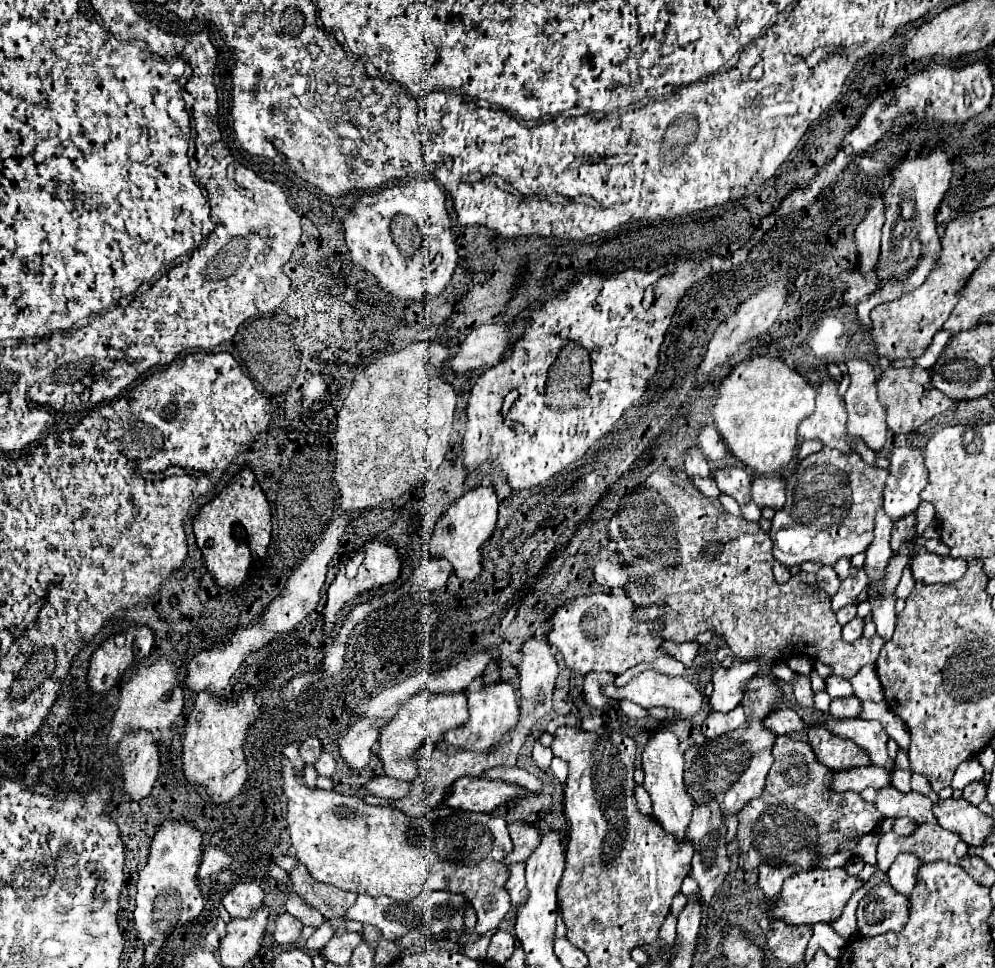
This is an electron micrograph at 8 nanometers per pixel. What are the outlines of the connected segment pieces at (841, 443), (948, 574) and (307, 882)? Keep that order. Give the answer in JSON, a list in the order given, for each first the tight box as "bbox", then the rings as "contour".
[{"bbox":[800,381,858,453],"contour":[[[822,381],[816,397],[816,411],[800,425],[802,439],[818,439],[828,449],[854,453],[858,437],[846,433],[846,407],[832,381]]]},{"bbox":[910,545,968,585],"contour":[[[922,545],[910,561],[910,571],[916,581],[926,585],[950,585],[962,579],[968,563],[962,557],[938,557],[928,553]]]},{"bbox":[290,865,356,919],"contour":[[[296,865],[290,873],[294,891],[300,893],[314,909],[318,909],[326,919],[340,919],[348,907],[354,905],[356,893],[346,893],[342,889],[330,887],[328,883],[318,883],[312,875],[304,869],[304,865]]]}]

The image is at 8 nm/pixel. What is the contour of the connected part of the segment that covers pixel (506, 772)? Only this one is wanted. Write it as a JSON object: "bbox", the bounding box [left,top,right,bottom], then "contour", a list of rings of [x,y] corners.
{"bbox":[482,767,544,793],"contour":[[[492,767],[488,773],[482,773],[484,777],[492,777],[492,779],[502,779],[502,781],[516,781],[524,787],[528,787],[532,793],[538,793],[542,791],[544,787],[544,781],[538,779],[536,775],[528,773],[526,769],[522,767]]]}

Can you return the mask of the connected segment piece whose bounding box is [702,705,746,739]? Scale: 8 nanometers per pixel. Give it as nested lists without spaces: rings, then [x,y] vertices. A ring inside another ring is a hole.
[[[738,705],[736,709],[732,709],[732,711],[728,711],[728,713],[716,713],[716,711],[714,711],[714,713],[710,713],[710,715],[706,717],[706,721],[702,723],[702,733],[704,733],[708,739],[712,739],[712,737],[730,733],[730,731],[742,727],[744,721],[746,721],[746,719],[744,719],[744,711],[742,711],[740,705]]]

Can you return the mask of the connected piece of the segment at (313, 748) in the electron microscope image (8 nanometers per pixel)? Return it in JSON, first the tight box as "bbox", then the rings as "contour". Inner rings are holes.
{"bbox":[300,737,322,765],"contour":[[[314,737],[306,739],[306,741],[300,745],[300,757],[302,757],[302,761],[304,761],[306,765],[316,765],[320,753],[322,753],[322,745],[320,745],[320,741],[314,739]]]}

